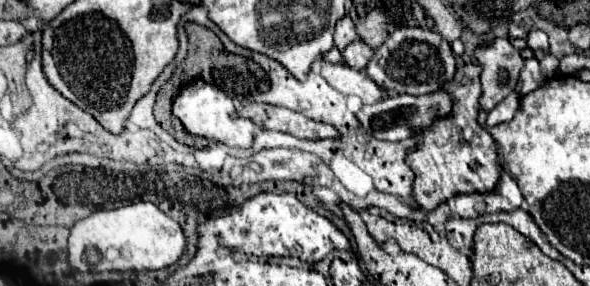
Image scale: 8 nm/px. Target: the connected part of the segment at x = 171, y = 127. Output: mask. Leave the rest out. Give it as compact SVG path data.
M188 22L188 24L186 24L186 32L188 32L188 38L190 38L188 56L186 56L186 60L176 68L174 76L160 88L162 94L158 94L158 98L156 98L154 116L156 116L158 124L160 124L164 130L168 130L178 142L184 142L184 144L194 146L194 148L204 148L204 146L208 144L208 140L202 138L202 136L194 136L194 134L186 132L186 128L182 126L182 122L172 114L172 100L174 100L174 96L180 92L180 88L184 88L184 86L190 84L192 80L204 78L208 84L212 84L212 86L216 86L216 88L222 88L228 96L240 96L240 100L242 100L242 98L250 98L250 96L254 96L254 94L258 94L258 92L268 90L268 88L270 88L270 86L268 86L270 80L268 80L268 76L266 76L264 70L262 70L262 72L258 70L256 64L254 64L254 74L252 74L252 72L250 72L250 62L248 62L248 58L238 56L238 54L228 54L228 52L224 50L220 38L218 38L214 32L210 32L208 28L202 28L202 26L198 26L198 24Z

